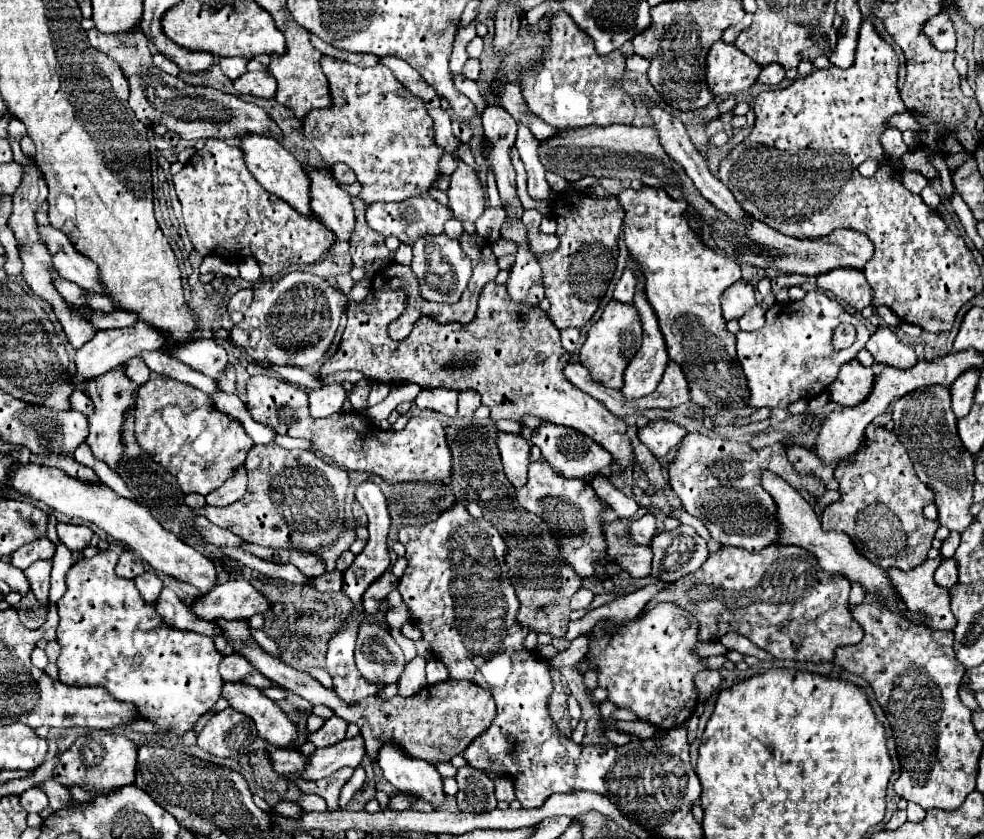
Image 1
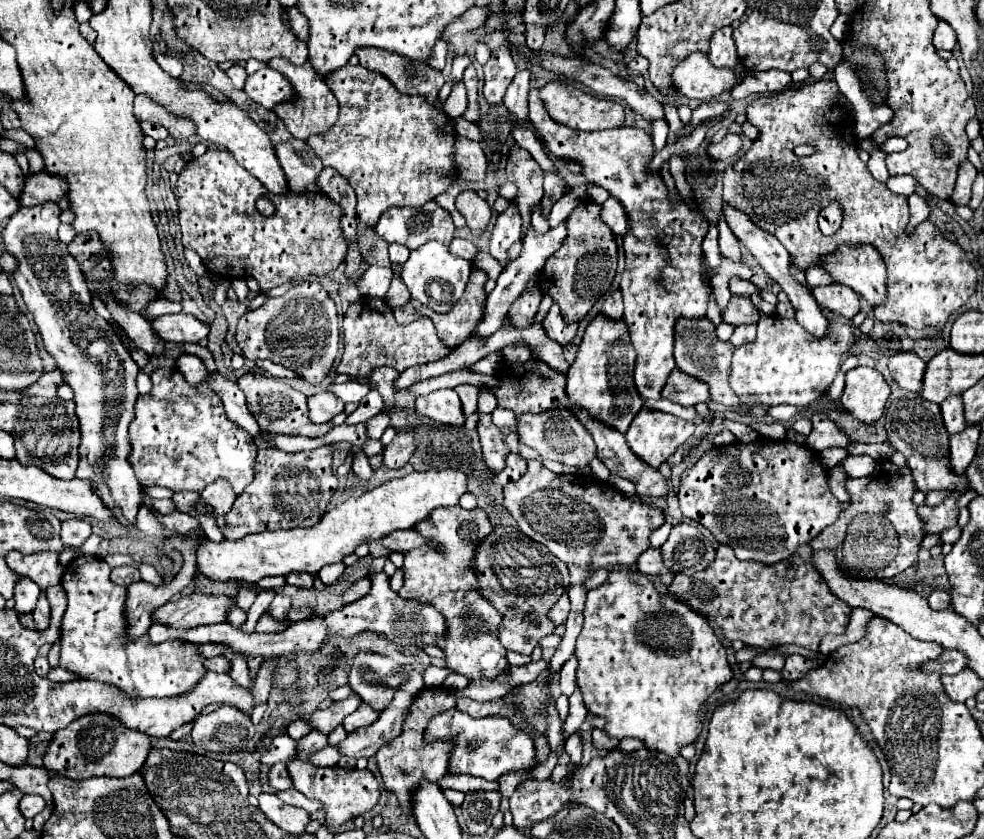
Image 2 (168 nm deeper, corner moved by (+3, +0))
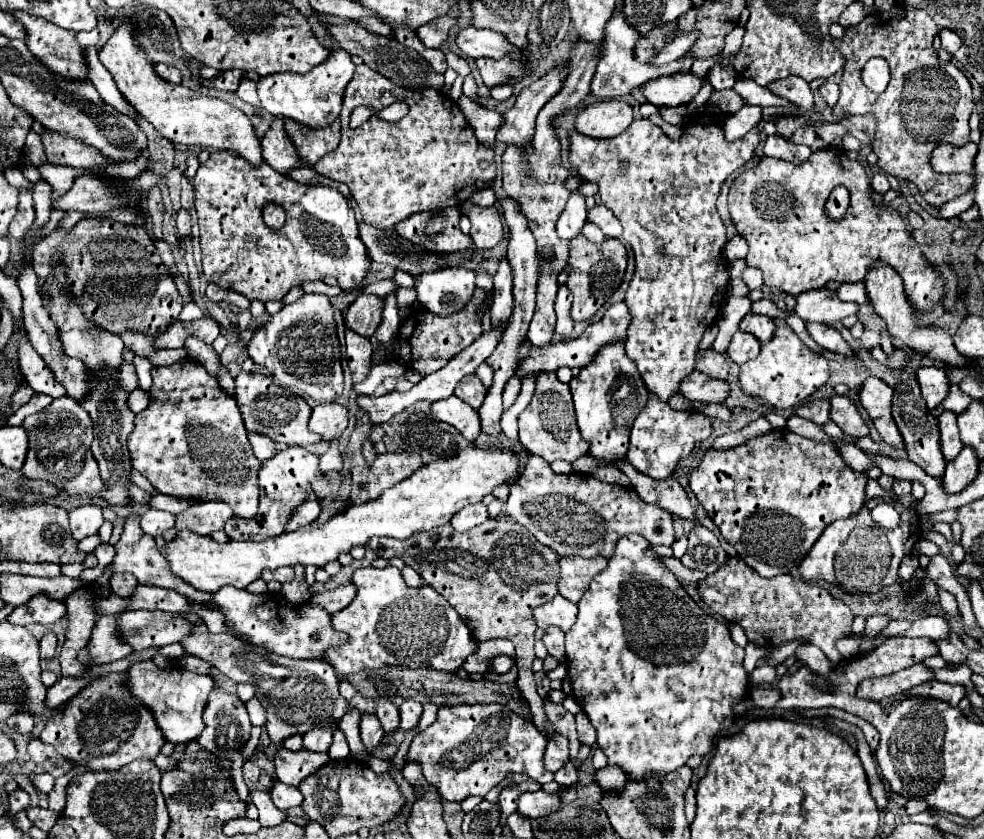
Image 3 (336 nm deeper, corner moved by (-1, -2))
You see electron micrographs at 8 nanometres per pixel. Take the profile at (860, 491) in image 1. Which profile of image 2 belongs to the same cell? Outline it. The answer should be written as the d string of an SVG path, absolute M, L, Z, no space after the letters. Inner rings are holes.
M889 459L877 461L875 471L869 477L861 479L847 479L845 489L849 491L849 507L841 511L839 519L825 527L813 541L813 549L833 549L837 553L837 563L849 577L861 577L861 579L883 579L903 573L907 567L917 563L917 553L921 549L921 541L925 537L925 531L921 527L921 517L917 515L917 505L913 503L915 483L913 475L907 465L899 467L893 465Z

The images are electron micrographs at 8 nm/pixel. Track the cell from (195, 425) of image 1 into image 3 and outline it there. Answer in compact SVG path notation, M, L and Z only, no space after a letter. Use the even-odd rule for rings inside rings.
M181 359L169 367L153 367L153 387L151 401L147 409L135 415L135 429L129 435L127 449L131 455L133 467L149 479L149 483L163 495L177 499L195 499L205 501L223 501L233 509L235 517L253 519L257 515L259 503L259 483L257 475L261 461L253 455L253 449L247 439L247 429L243 425L241 411L235 399L227 397L209 373L197 365L193 359Z

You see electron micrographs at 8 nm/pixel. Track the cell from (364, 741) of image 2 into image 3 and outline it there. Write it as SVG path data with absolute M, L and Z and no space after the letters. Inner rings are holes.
M405 699L399 707L399 713L401 713L401 729L413 729L421 719L423 707L413 699Z

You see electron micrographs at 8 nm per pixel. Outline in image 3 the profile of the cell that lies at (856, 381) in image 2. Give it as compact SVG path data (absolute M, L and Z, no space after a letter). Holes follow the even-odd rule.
M867 377L863 387L859 389L861 405L869 413L883 441L895 449L905 449L905 443L901 441L901 433L891 417L891 397L893 397L893 387L889 387L877 377Z

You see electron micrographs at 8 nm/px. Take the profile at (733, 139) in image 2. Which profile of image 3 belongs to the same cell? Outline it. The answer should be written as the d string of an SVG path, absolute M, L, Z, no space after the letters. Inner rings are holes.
M697 113L693 115L693 119L685 125L683 129L683 135L681 139L669 139L657 125L653 125L649 119L639 119L639 121L633 121L629 125L629 129L625 129L621 135L617 137L609 137L605 141L601 139L593 139L593 137L585 137L577 131L573 131L571 135L571 149L569 149L569 163L579 169L581 177L587 179L587 181L595 181L599 185L599 197L603 201L605 207L609 207L613 211L613 215L621 221L623 225L623 241L631 245L633 253L635 253L635 273L633 273L633 279L629 283L629 289L627 289L627 295L625 295L625 303L633 315L633 321L631 321L631 327L629 327L629 337L627 337L627 343L625 343L625 351L627 351L627 357L637 365L639 373L641 373L641 379L645 381L647 389L651 393L655 393L661 401L669 401L675 393L679 393L679 387L681 387L681 381L685 377L689 377L689 373L693 373L695 369L695 353L697 353L697 345L705 333L705 329L709 325L715 323L717 319L717 313L721 309L721 305L725 305L725 293L727 293L727 285L729 285L729 271L727 271L727 261L723 257L723 247L727 243L727 237L725 237L725 225L717 213L717 207L715 207L715 201L719 197L719 191L721 191L721 185L727 181L727 177L737 171L739 167L743 167L747 161L751 161L755 157L755 149L757 145L761 143L761 137L763 137L763 127L753 127L745 137L737 139L737 141L727 141L725 139L725 131L723 131L723 125L719 125L719 121L715 121L711 115L707 113ZM621 163L627 165L627 171L625 173L619 173L619 167Z

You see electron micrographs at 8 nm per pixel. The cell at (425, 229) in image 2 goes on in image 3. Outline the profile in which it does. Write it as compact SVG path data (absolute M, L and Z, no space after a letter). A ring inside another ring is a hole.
M445 207L437 211L415 213L407 221L401 221L395 229L401 237L411 243L425 245L431 251L467 251L473 249L469 235L463 235L459 229L461 211L459 207Z

